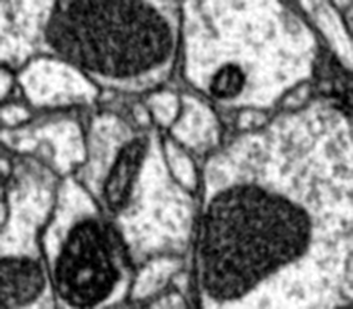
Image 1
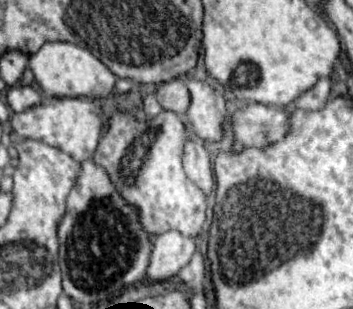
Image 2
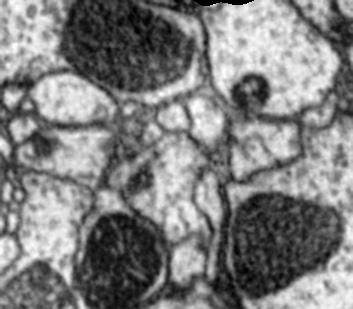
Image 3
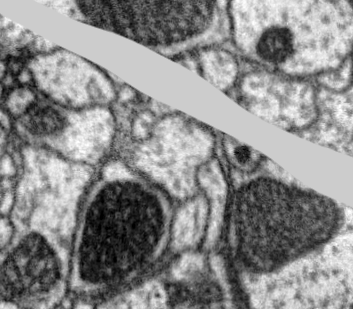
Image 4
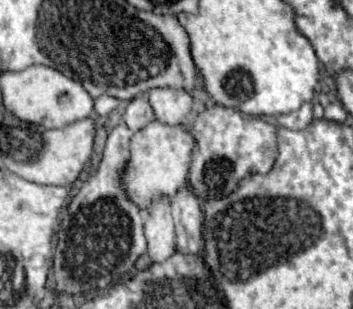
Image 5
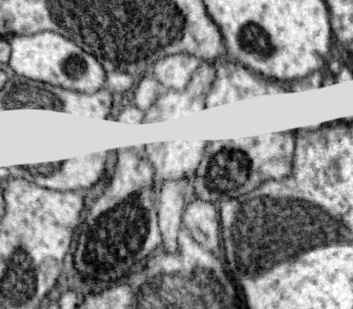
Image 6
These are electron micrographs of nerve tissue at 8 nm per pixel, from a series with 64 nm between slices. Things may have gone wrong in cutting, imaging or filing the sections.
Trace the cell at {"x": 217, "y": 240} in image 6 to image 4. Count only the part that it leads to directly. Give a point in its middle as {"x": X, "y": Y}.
{"x": 213, "y": 181}

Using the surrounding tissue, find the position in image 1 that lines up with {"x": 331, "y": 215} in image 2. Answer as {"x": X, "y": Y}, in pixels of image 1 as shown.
{"x": 321, "y": 218}

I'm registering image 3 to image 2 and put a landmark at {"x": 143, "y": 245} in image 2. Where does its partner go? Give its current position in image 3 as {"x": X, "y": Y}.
{"x": 155, "y": 268}

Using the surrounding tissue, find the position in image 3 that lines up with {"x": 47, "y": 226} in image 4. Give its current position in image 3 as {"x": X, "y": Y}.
{"x": 50, "y": 252}

